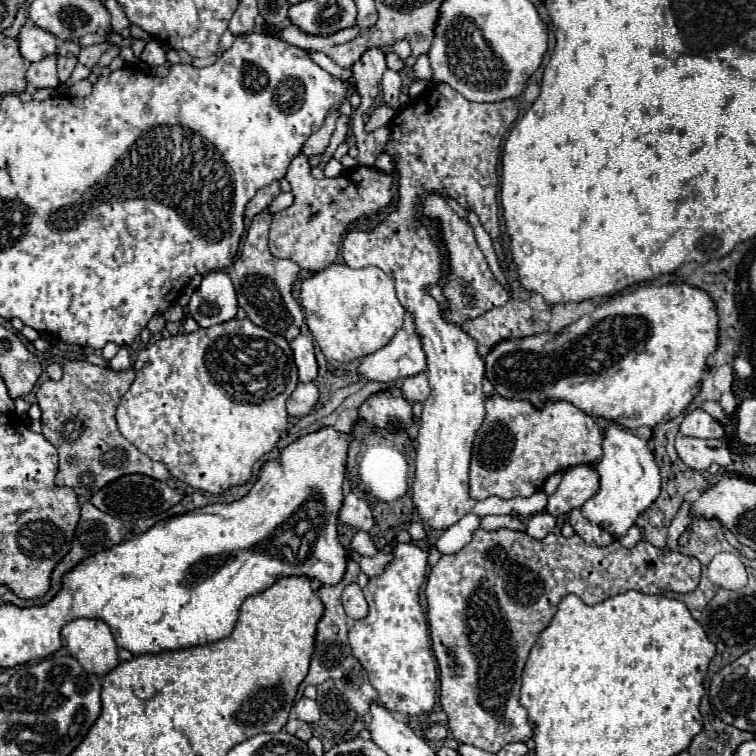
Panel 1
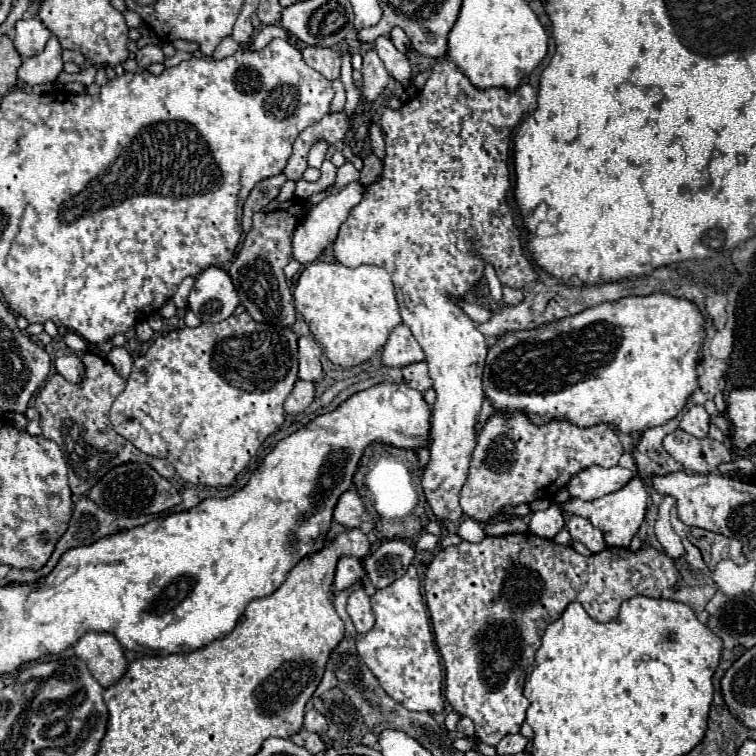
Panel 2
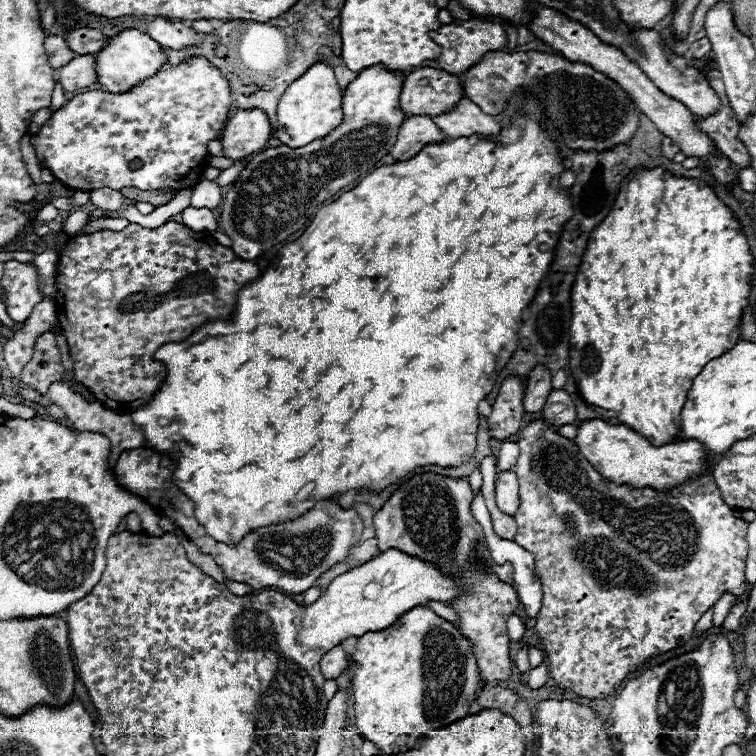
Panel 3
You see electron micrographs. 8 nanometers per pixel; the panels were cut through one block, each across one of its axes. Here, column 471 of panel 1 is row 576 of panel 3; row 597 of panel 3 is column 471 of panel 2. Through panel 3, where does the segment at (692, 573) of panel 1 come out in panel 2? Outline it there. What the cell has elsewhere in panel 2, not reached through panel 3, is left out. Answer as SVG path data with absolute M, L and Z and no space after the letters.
M526 534L486 536L482 542L460 542L438 552L426 572L424 592L432 618L436 646L446 668L446 700L460 716L474 722L474 742L496 746L506 734L518 734L528 700L522 694L526 670L534 662L534 654L540 646L542 632L550 622L556 622L570 602L582 602L584 610L596 622L610 622L618 616L618 608L624 600L642 594L660 598L660 592L672 588L678 582L676 562L654 550L642 546L638 552L628 548L610 546L598 554L582 556L572 546L556 544L554 540Z

